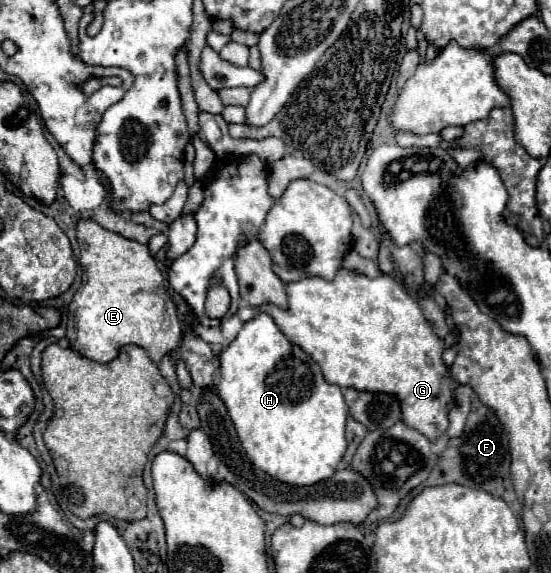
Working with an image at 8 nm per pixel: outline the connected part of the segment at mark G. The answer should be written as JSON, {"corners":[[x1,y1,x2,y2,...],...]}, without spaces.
{"corners":[[340,269,332,281,320,277,304,277,296,283,286,283,288,309,276,305,260,305,258,311,272,315,280,331,290,343,296,343,308,353,322,369,324,379,338,387,352,387,358,391,384,391,398,395,402,403,402,419,408,427,416,429,430,441,448,429,448,411,452,409,452,391,458,387,452,381,450,371,442,363,444,341,436,337,428,321,424,319,418,303,404,291,404,285,390,275,378,275,374,279,356,271]]}

